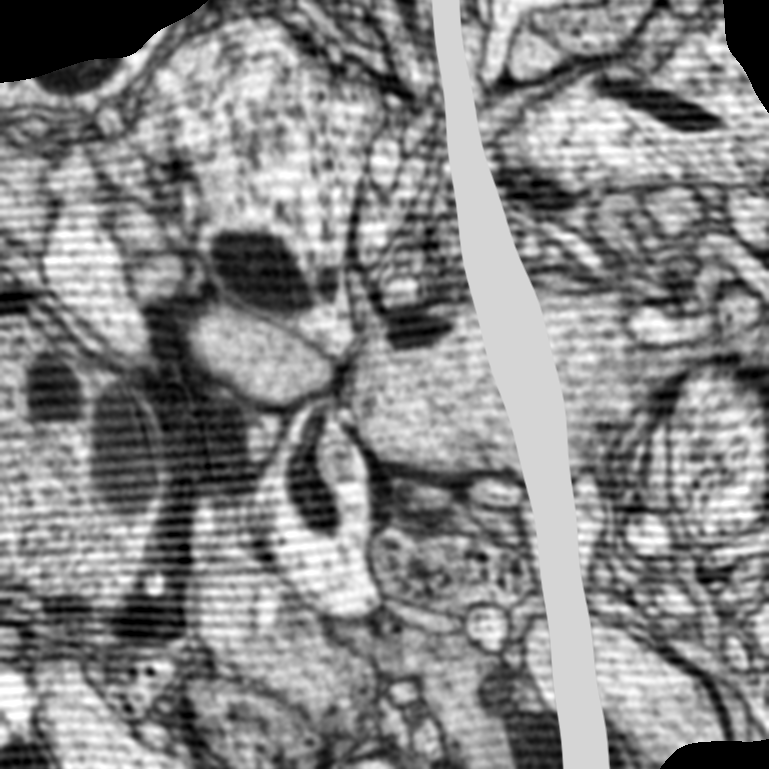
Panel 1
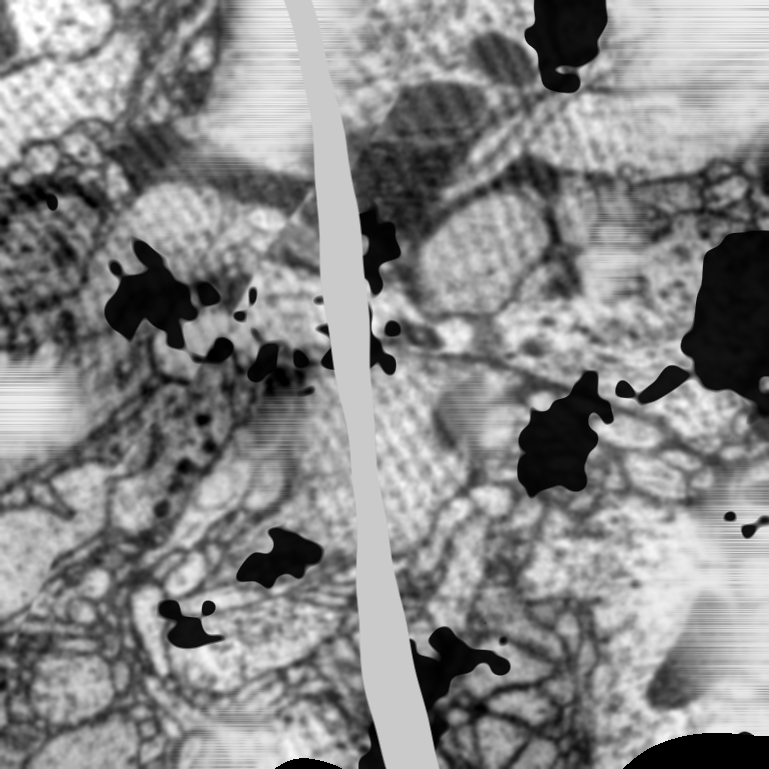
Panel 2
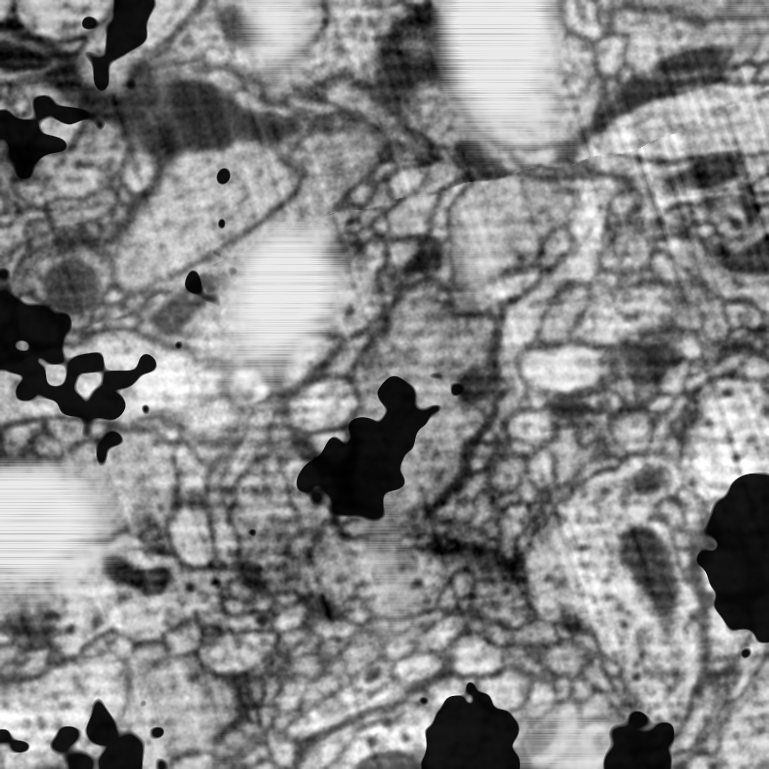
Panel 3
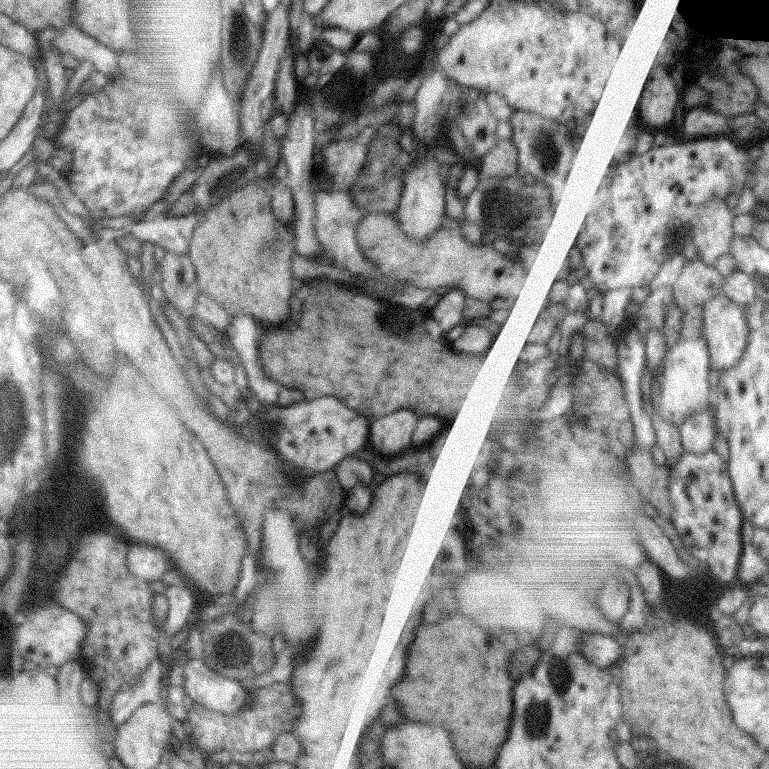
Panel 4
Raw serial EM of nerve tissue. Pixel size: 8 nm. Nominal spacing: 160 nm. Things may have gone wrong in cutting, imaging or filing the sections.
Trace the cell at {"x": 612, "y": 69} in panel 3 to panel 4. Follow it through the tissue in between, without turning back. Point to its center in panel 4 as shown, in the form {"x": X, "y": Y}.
{"x": 71, "y": 40}

